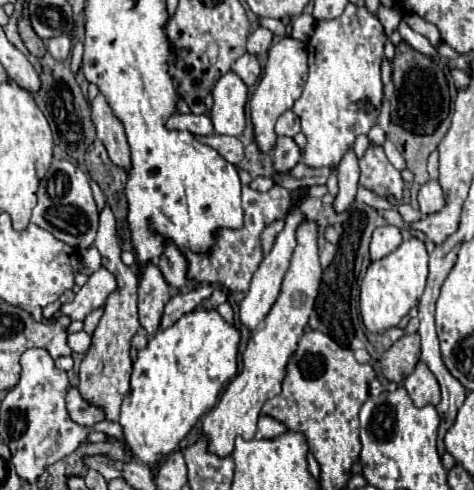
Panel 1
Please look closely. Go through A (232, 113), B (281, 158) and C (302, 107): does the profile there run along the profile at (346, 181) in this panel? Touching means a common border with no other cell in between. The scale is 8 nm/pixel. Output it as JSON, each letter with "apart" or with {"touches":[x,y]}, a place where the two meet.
{"A":"apart","B":"apart","C":{"touches":[343,155]}}

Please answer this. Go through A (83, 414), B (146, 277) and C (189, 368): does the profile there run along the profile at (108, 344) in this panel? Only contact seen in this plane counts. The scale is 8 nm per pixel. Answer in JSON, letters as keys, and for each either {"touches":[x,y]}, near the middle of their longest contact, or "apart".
{"A":{"touches":[91,403]},"B":{"touches":[136,302]},"C":{"touches":[126,393]}}

